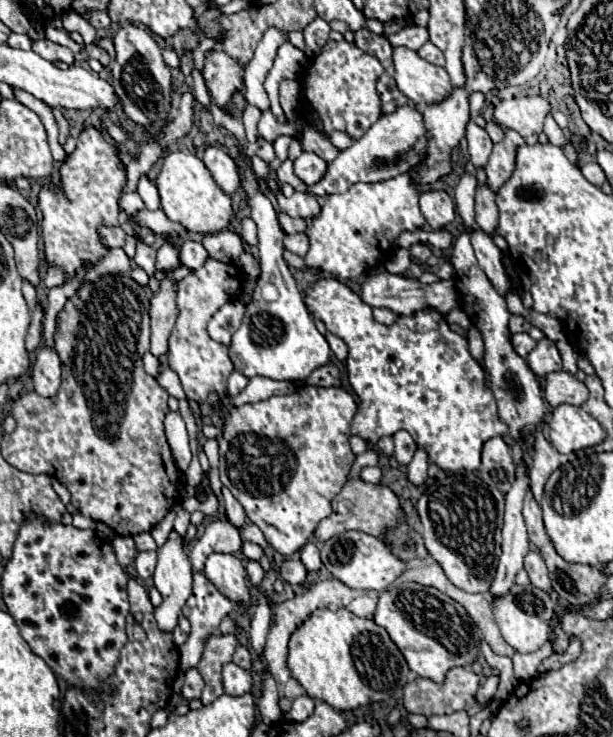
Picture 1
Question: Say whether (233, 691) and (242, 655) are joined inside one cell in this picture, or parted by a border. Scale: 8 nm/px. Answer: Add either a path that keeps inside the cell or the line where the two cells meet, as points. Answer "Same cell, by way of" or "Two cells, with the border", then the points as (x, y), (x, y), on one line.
Two cells, with the border (233, 662), (236, 663), (238, 667), (242, 667), (242, 669), (251, 672)

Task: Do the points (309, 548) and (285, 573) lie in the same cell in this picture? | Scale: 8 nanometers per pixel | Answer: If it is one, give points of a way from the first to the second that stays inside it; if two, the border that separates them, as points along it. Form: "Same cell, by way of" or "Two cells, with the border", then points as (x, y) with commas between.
Two cells, with the border (298, 555), (300, 561), (302, 561), (302, 563), (304, 564), (306, 571), (309, 571), (311, 574)

